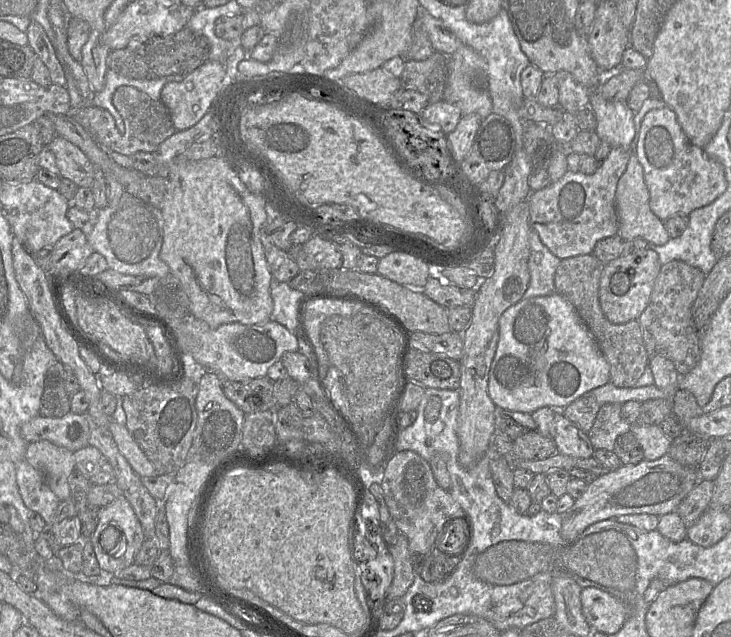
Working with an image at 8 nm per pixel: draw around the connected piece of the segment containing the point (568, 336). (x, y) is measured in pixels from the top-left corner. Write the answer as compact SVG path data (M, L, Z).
M555 292L551 295L522 299L518 303L509 307L501 315L499 319L499 340L493 362L491 364L488 380L489 396L498 409L529 414L542 407L551 407L554 410L562 410L587 392L603 386L608 382L610 382L610 365L600 350L597 341L578 314L574 305L559 293Z

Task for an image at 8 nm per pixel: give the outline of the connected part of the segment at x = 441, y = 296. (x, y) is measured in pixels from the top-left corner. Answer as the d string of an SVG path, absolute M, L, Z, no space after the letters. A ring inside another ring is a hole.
M435 277L428 279L423 292L431 300L446 309L472 307L476 299L475 290L456 284L442 284Z

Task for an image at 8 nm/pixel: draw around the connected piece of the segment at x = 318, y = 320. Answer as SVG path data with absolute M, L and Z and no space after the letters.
M316 299L313 301L306 301L304 307L304 324L309 338L315 347L320 372L323 377L326 376L328 368L330 367L330 362L320 341L320 328L322 322L332 315L355 315L360 312L362 308L368 307L360 303L334 299Z

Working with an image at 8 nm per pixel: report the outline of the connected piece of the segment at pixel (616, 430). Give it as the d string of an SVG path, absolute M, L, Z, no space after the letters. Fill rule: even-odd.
M608 403L600 407L594 424L588 432L594 449L613 451L617 438L631 429L631 424L622 416L622 405Z

